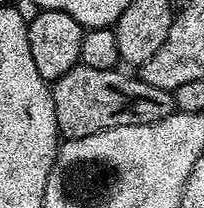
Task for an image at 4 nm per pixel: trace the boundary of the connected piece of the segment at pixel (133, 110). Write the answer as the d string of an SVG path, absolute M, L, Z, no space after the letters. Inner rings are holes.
M81 63L68 70L68 74L64 74L59 80L53 81L52 91L56 106L56 126L62 140L88 138L88 134L96 134L100 130L116 126L144 126L160 122L176 111L173 92L160 90L160 86L148 86L148 82L144 82L137 75L125 76L122 70L92 70L92 66Z

